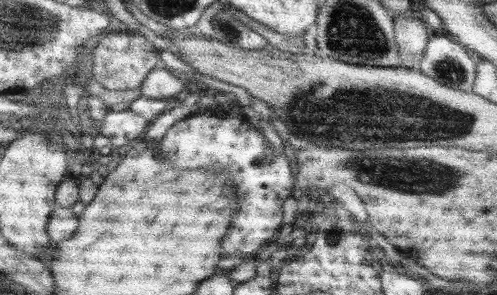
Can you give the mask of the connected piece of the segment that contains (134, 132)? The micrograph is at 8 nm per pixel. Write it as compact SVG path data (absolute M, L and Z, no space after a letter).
M129 108L110 110L100 125L100 136L108 137L112 146L124 151L132 141L141 139L148 131L149 121Z

